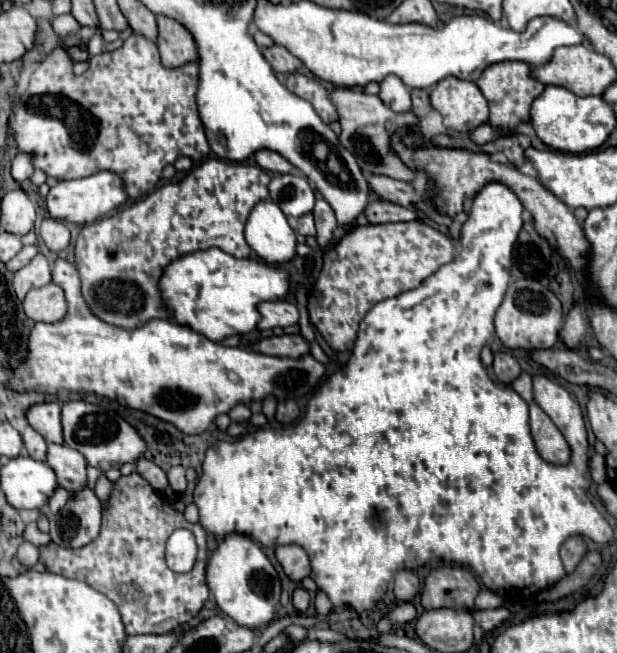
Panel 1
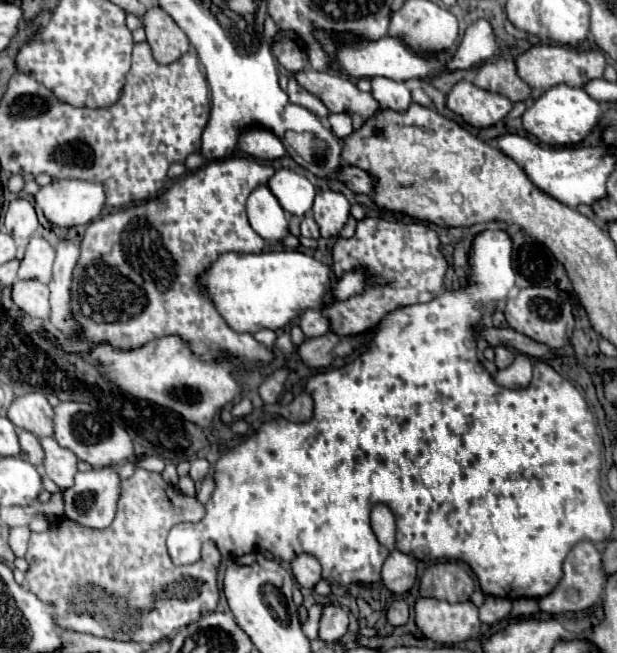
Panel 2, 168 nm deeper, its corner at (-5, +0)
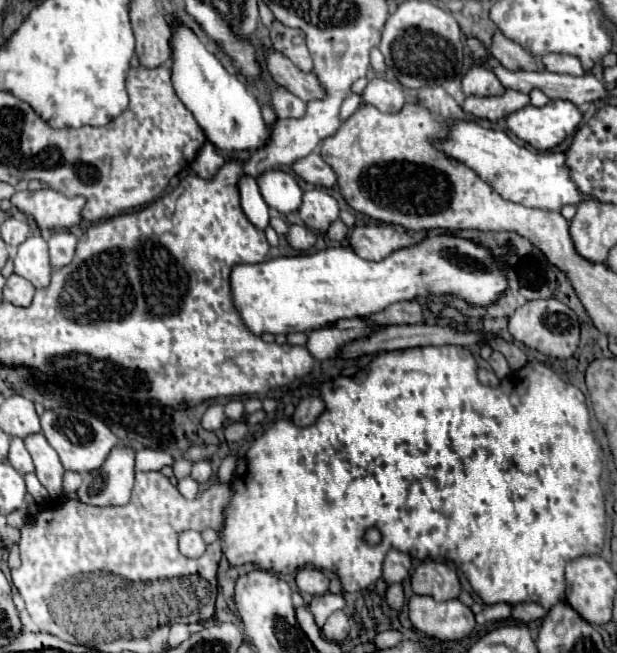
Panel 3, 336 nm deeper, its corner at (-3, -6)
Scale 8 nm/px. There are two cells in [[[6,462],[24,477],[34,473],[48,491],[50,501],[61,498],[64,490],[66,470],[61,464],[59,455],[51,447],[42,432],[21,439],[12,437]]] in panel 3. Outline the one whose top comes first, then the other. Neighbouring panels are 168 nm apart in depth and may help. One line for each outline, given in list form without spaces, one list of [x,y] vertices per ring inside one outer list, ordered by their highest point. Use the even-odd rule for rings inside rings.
[[[42,432],[25,437],[24,443],[33,460],[34,474],[48,491],[50,501],[61,498],[66,492],[64,476],[67,471],[63,468],[55,449]]]
[[[12,437],[11,444],[6,462],[10,463],[16,471],[22,473],[24,477],[34,473],[35,467],[30,453],[27,451],[24,439],[20,437]]]

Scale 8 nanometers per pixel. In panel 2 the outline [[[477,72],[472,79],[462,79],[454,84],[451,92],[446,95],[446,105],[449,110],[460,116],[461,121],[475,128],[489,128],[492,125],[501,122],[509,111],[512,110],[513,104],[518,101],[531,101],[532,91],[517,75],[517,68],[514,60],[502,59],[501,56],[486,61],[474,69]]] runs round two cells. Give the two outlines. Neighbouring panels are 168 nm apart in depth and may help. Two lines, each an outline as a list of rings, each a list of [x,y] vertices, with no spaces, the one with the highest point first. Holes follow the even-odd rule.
[[[497,56],[476,67],[475,72],[477,75],[472,75],[472,83],[481,89],[504,95],[513,103],[529,102],[532,99],[529,85],[517,75],[514,60]]]
[[[462,79],[446,95],[449,110],[475,128],[489,128],[501,122],[513,108],[512,100],[477,87],[472,79]]]

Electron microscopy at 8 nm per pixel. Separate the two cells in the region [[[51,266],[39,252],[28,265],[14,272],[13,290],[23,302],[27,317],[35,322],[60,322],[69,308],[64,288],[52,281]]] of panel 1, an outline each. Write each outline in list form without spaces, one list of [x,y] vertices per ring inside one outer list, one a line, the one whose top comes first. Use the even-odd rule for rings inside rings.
[[[39,252],[28,265],[14,272],[13,290],[20,302],[23,302],[32,289],[44,287],[52,282],[51,266],[52,263]]]
[[[54,281],[32,289],[23,300],[24,312],[35,322],[60,322],[67,315],[68,308],[64,288]]]

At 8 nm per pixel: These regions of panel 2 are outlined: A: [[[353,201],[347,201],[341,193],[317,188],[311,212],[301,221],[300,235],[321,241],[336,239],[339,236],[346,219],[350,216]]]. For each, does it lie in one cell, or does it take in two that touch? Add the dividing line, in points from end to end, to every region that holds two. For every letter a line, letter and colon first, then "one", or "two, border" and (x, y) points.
A: two, border (309, 212), (318, 227), (321, 239)

